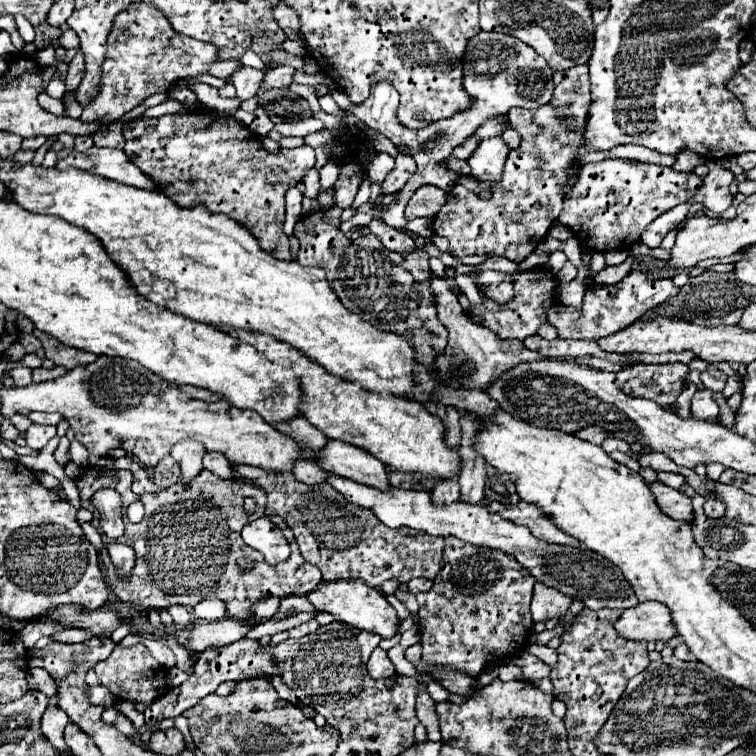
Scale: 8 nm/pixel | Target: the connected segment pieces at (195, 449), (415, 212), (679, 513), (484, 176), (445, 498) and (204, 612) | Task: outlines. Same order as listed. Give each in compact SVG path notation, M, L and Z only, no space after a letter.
M196 440L178 442L172 448L172 458L176 458L176 462L182 468L182 476L180 476L182 482L188 482L188 480L192 480L192 478L196 478L200 474L202 458L204 458L206 452L208 450L204 450L204 444L196 442Z
M422 186L410 198L406 206L406 220L414 218L434 218L446 202L446 192L436 186Z
M654 482L650 484L650 490L652 494L656 496L656 502L660 506L660 510L674 518L674 520L686 520L688 524L694 522L694 512L692 512L692 502L686 494L682 494L680 490L674 490L674 488L668 488L660 482Z
M502 138L482 140L476 152L468 158L472 176L486 182L500 182L504 172L504 158L508 158L510 148Z
M444 480L434 486L432 490L434 504L452 504L460 498L460 486L456 480Z
M206 598L194 606L194 616L204 622L226 618L226 604L220 598Z

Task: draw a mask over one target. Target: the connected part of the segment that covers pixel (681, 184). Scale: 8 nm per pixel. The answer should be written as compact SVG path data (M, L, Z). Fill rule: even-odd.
M602 160L586 164L580 168L580 180L564 198L558 220L574 232L586 250L624 250L640 240L640 234L654 218L688 202L700 184L702 180L692 172L676 172L674 168L656 164L632 160Z

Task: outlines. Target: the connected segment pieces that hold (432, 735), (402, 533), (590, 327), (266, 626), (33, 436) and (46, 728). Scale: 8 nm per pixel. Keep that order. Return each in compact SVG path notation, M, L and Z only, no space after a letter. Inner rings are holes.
M426 690L418 693L416 715L427 730L428 740L441 741L439 718L435 711L435 703Z
M234 466L234 470L240 478L266 490L266 508L272 508L274 514L286 520L300 546L300 554L306 562L320 568L324 582L362 580L368 586L380 586L390 578L398 582L408 582L412 578L436 578L442 560L442 538L426 538L424 532L410 528L388 528L376 520L370 510L346 502L346 498L330 484L308 486L298 482L292 472L268 472L256 470L254 466Z
M632 270L622 282L614 286L588 286L584 294L584 306L580 310L558 302L558 308L548 310L548 324L556 328L558 338L598 340L634 324L642 318L644 312L664 304L676 294L678 288L672 284L670 278L646 278L644 270Z
M290 596L288 600L282 600L280 610L270 620L264 620L264 622L256 624L248 632L248 638L260 640L262 636L274 636L278 632L292 630L292 628L312 620L316 616L316 612L318 612L316 606L312 606L312 602L308 602L308 598ZM304 602L306 602L306 606L304 606Z
M32 424L26 432L26 446L32 450L40 450L46 446L46 442L56 434L56 426L40 426Z
M48 706L44 716L42 716L42 732L44 736L52 742L52 746L60 752L66 752L70 754L64 738L62 738L62 732L64 732L64 726L68 724L68 716L66 712L62 712L58 706Z

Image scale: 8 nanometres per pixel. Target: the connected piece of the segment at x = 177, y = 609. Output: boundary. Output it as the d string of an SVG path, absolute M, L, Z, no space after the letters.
M172 606L172 608L168 608L168 612L174 618L174 622L178 622L178 624L188 624L192 620L186 606Z

